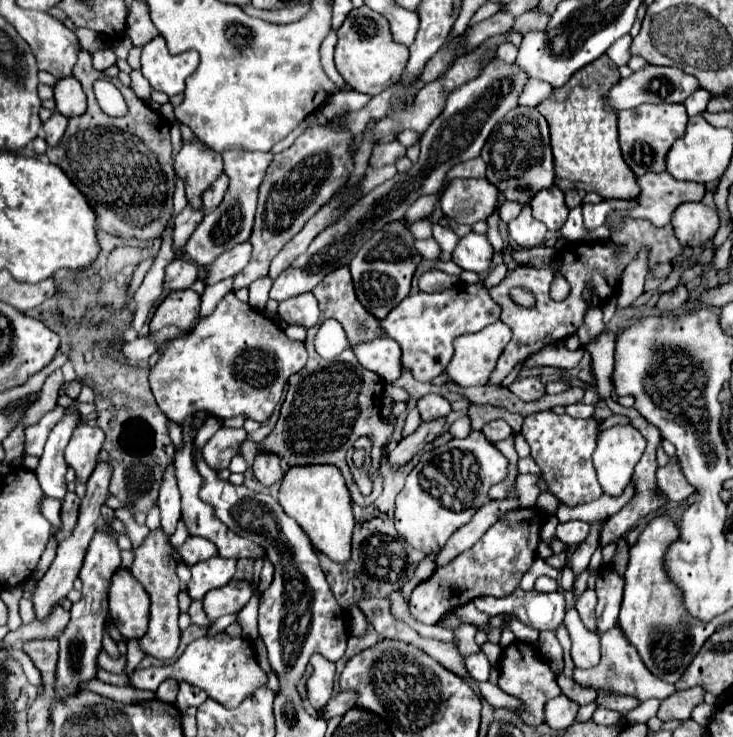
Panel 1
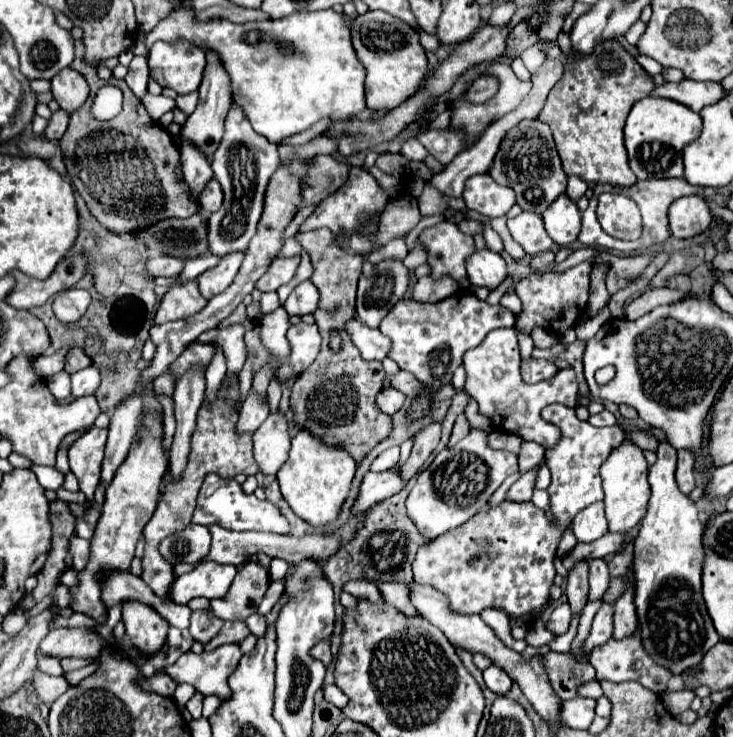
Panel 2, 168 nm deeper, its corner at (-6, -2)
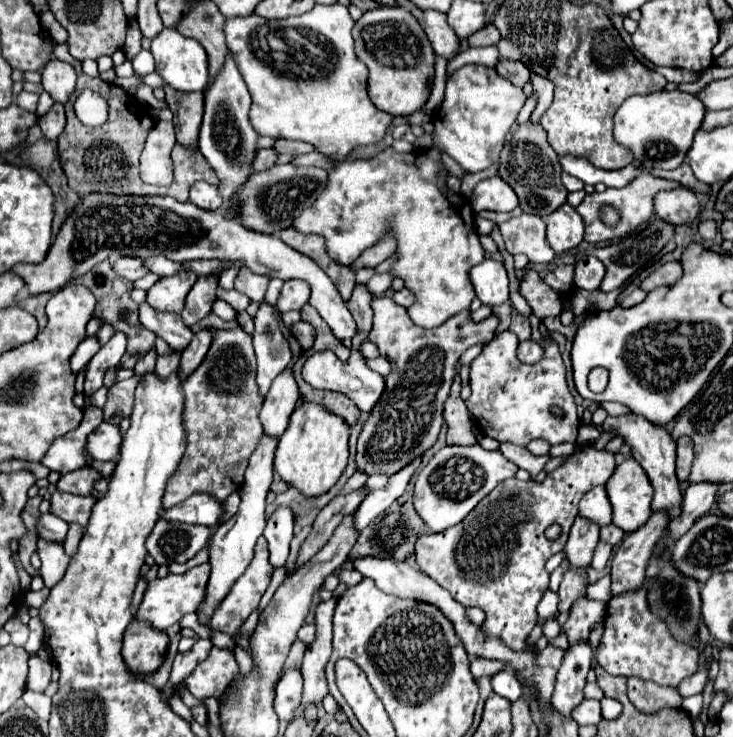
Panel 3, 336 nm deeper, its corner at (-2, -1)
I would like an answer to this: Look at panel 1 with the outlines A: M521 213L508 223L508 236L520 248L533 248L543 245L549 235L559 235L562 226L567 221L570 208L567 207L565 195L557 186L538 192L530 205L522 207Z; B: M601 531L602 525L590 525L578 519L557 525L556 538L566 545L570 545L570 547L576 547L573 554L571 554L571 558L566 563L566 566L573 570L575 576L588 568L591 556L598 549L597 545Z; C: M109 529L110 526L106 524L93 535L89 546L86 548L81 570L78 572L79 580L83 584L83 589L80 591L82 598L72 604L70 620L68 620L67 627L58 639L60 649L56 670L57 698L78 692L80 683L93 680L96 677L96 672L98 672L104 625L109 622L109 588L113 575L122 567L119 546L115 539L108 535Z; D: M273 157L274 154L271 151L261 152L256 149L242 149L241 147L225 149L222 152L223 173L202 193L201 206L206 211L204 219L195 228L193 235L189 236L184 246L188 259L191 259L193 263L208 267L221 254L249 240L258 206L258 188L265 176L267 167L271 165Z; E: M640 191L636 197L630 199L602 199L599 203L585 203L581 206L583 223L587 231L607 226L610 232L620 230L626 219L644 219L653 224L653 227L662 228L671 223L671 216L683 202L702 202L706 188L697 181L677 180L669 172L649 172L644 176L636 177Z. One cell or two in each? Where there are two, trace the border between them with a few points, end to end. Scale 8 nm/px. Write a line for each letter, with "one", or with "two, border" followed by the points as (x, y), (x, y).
A: two, border (530, 205), (531, 214), (545, 226), (549, 234)
B: two, border (591, 525), (586, 538), (575, 546)
C: one
D: two, border (224, 172), (228, 182), (224, 195), (220, 202), (206, 213)
E: two, border (631, 200), (635, 203), (634, 205), (629, 209), (613, 209), (605, 217), (604, 224)

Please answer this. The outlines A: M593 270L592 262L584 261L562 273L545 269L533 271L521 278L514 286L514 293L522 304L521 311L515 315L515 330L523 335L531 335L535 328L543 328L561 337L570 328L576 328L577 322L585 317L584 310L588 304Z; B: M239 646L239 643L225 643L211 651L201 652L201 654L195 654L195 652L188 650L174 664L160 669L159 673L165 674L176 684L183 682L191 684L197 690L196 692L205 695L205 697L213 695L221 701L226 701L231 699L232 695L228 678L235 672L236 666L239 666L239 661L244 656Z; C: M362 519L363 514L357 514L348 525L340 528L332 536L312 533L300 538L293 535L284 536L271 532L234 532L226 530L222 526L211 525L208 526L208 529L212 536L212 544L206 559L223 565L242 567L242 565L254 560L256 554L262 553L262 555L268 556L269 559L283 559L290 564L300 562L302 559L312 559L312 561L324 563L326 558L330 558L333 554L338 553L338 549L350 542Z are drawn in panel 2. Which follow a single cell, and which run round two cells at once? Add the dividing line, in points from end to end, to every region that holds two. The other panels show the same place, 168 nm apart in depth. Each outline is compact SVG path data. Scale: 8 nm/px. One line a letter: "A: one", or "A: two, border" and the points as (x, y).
A: one
B: one
C: one

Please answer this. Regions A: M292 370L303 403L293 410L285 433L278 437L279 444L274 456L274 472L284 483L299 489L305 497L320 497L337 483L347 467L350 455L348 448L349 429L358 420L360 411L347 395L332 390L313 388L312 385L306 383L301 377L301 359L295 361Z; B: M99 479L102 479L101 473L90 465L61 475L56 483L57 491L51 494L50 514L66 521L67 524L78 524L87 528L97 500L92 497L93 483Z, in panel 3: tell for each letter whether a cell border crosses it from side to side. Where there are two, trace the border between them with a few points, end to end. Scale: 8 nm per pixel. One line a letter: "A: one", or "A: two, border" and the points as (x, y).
A: two, border (303, 402), (308, 401), (322, 404), (335, 415), (340, 416), (349, 426)
B: two, border (57, 490), (74, 494), (91, 496)

